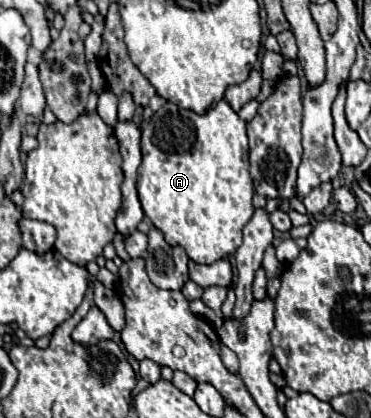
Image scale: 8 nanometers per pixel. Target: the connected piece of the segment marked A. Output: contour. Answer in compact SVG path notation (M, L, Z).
M224 99L204 115L180 109L174 103L164 103L152 119L142 125L142 163L136 187L144 215L164 233L170 245L182 245L192 261L214 263L232 255L242 245L242 227L254 213L246 123Z

